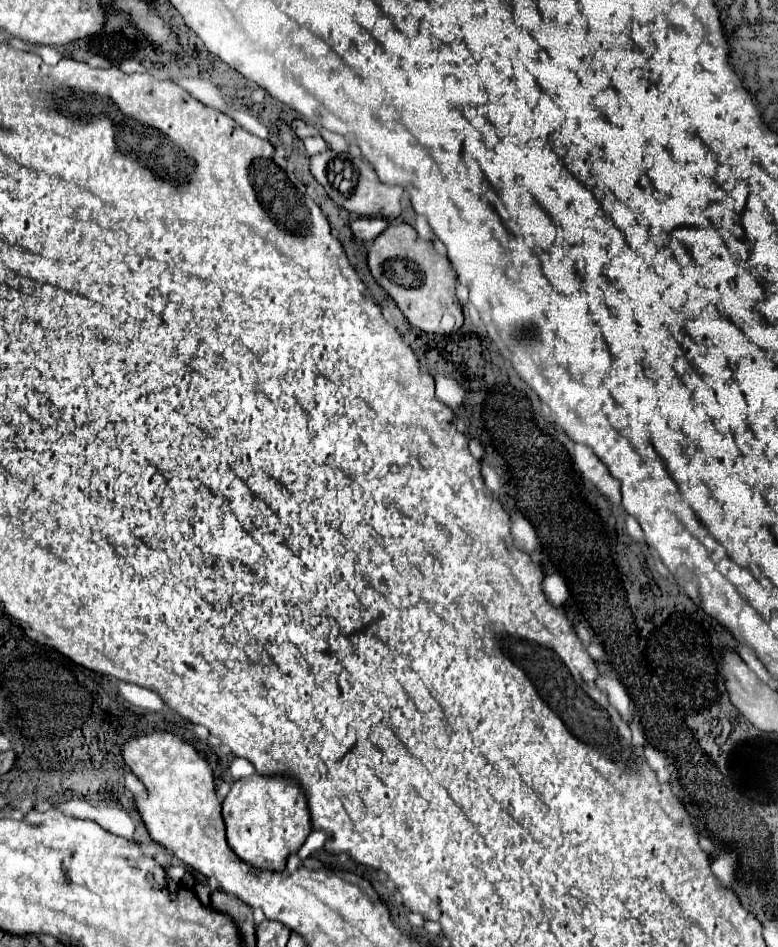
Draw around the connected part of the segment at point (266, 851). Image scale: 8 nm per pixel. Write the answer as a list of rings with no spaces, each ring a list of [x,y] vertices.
[[[288,777],[238,779],[222,801],[226,839],[234,853],[264,871],[282,871],[286,859],[296,853],[312,831],[310,811],[302,789]]]

